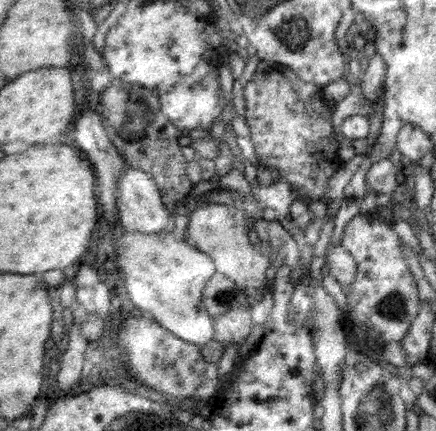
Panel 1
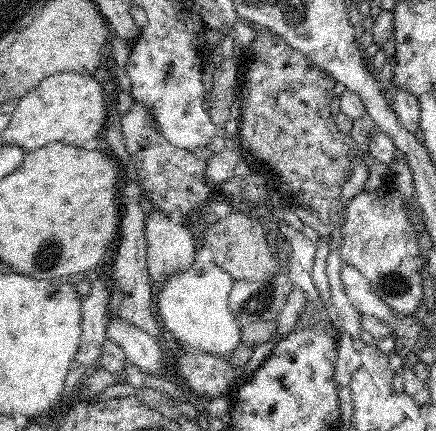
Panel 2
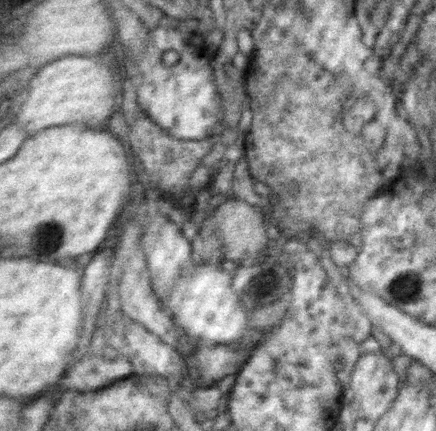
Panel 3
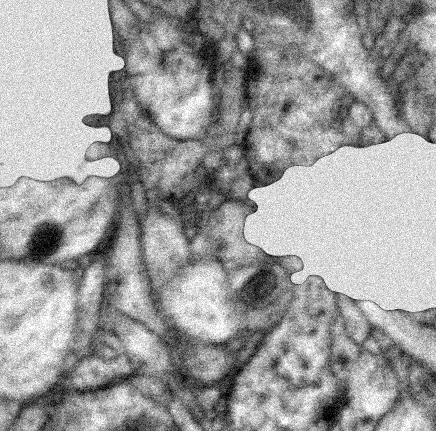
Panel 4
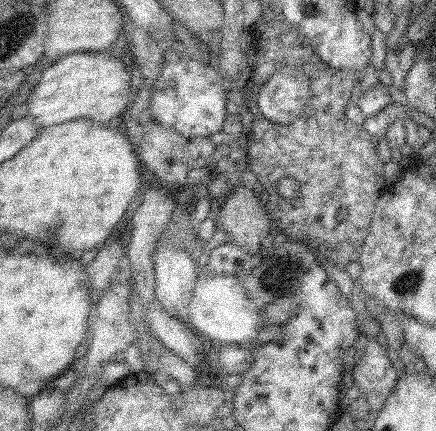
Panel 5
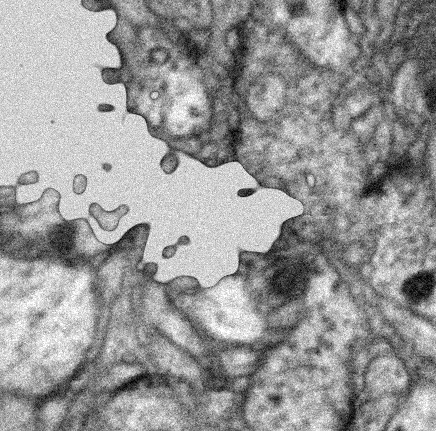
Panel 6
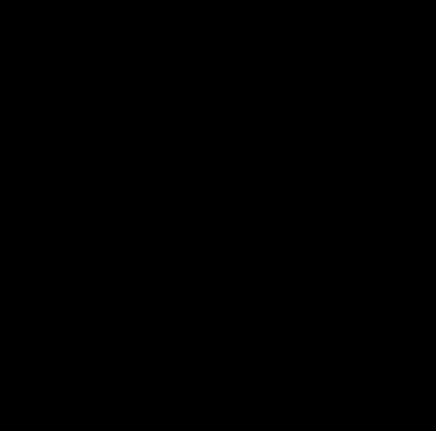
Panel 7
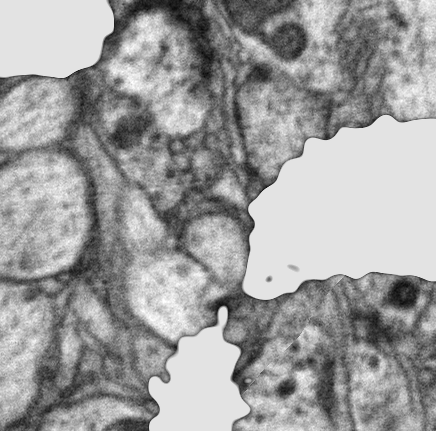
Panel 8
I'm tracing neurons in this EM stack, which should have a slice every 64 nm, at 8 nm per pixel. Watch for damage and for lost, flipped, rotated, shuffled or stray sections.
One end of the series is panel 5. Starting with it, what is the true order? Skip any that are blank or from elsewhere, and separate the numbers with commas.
5, 6, 3, 4, 2, 8, 1

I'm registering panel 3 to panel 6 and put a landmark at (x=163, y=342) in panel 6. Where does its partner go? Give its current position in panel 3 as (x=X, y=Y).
(x=151, y=341)

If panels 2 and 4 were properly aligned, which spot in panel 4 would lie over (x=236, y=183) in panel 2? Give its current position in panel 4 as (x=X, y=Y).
(x=229, y=172)

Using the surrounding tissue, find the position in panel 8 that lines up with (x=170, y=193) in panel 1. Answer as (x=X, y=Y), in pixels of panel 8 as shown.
(x=162, y=202)

